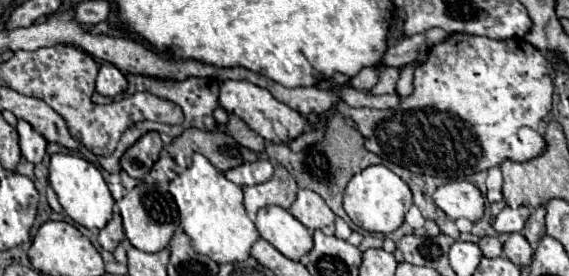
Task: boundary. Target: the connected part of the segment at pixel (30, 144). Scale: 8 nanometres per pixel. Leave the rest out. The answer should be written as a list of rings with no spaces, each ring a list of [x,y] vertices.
[[[24,120],[18,122],[18,134],[20,134],[20,148],[22,148],[22,156],[32,162],[32,164],[40,164],[44,158],[44,150],[46,150],[46,140],[42,138],[42,134],[38,134],[36,130],[32,130],[32,126]]]

